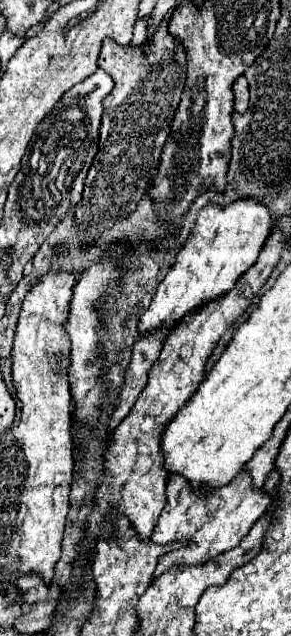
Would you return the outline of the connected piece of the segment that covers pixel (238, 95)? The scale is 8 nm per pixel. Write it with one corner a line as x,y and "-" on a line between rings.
239,77
233,91
235,91
235,111
243,113
247,109
247,105
249,105
249,87
247,87
245,77

